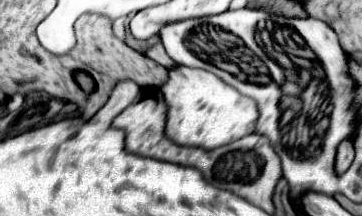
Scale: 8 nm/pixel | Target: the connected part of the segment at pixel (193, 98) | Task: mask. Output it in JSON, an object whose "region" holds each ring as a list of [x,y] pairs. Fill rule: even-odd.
{"region":[[[177,65],[169,71],[169,79],[161,87],[161,93],[169,107],[165,135],[177,145],[217,149],[255,131],[257,107],[253,99],[233,91],[233,87],[221,83],[221,79],[213,77],[209,71]]]}

